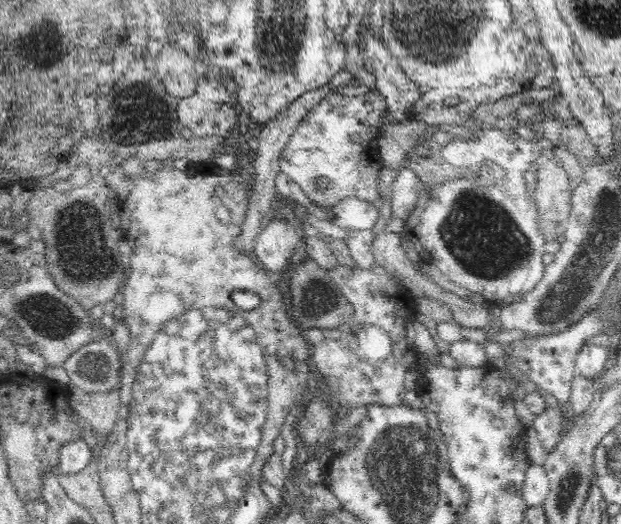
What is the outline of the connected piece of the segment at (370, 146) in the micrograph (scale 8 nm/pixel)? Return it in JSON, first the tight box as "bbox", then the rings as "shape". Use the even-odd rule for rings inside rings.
{"bbox":[279,89,387,210],"shape":[[[376,89],[356,97],[343,96],[339,90],[327,94],[313,109],[307,112],[298,123],[284,150],[281,150],[279,159],[281,172],[284,172],[290,177],[290,180],[296,182],[311,202],[316,203],[318,208],[324,210],[348,197],[379,203],[378,182],[380,182],[380,170],[384,166],[378,156],[377,141],[384,127],[382,118],[384,118],[384,112],[387,108],[386,99]],[[320,176],[328,178],[329,181],[324,189],[315,185],[314,180],[320,178]]]}

